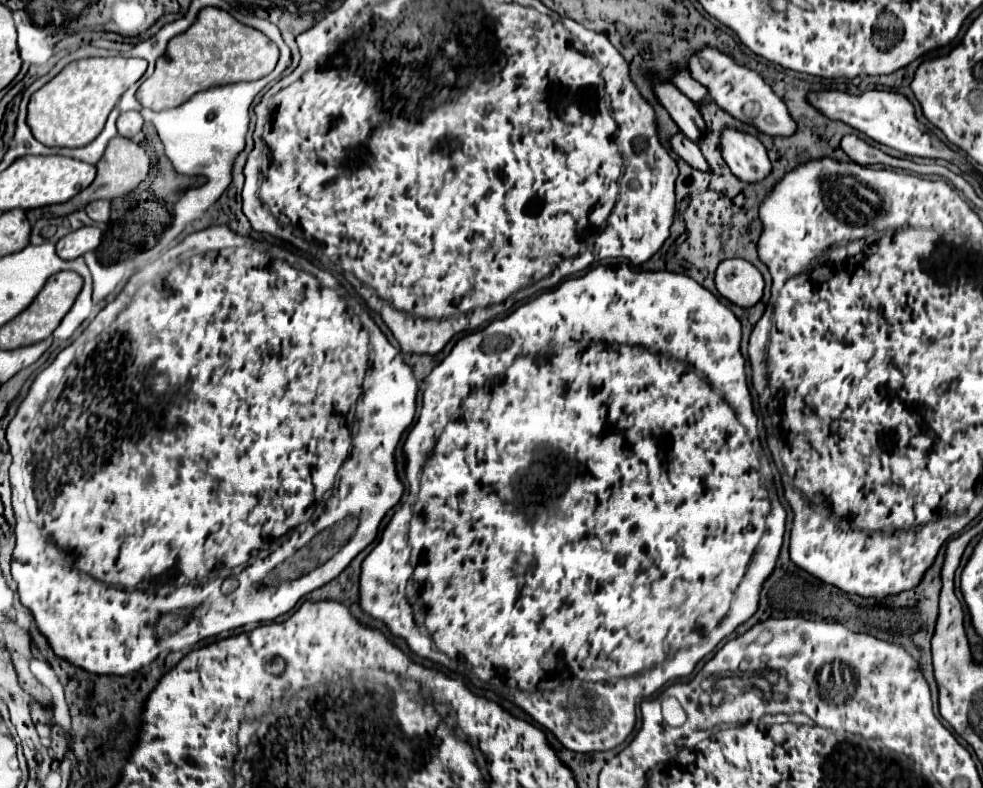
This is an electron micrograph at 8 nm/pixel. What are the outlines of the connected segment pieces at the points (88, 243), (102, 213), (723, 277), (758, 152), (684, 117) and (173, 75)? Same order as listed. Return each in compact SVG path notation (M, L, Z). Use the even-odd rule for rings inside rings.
M86 226L80 228L68 236L64 236L58 244L56 244L56 254L62 260L74 260L82 254L86 254L88 250L94 250L102 240L102 230L98 226Z
M108 200L90 202L84 210L94 222L108 222L110 220L110 202Z
M742 258L724 260L716 270L716 288L730 302L750 308L764 294L764 278L760 270Z
M738 130L722 132L722 156L732 174L748 184L764 180L772 170L762 142L756 136L742 134Z
M658 84L656 96L660 104L670 112L674 122L680 126L686 138L698 142L704 136L706 124L698 106L692 100L688 100L674 84Z
M202 8L196 22L168 42L166 52L158 58L154 74L140 84L136 100L158 112L184 104L194 94L236 82L260 80L274 70L278 62L278 46L260 30L240 24L234 16L220 8Z

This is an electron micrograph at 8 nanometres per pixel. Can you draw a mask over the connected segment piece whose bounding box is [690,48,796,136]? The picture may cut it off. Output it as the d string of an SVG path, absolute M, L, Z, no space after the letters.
M704 48L698 56L690 58L690 74L694 80L706 86L712 100L736 120L746 124L750 122L762 134L792 136L796 132L796 122L792 122L786 104L772 92L762 76L750 68L738 66L730 56L718 52L716 48Z

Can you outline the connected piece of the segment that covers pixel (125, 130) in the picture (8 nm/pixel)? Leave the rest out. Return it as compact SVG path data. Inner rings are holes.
M122 112L118 118L118 134L132 138L142 130L144 118L140 116L140 112Z

